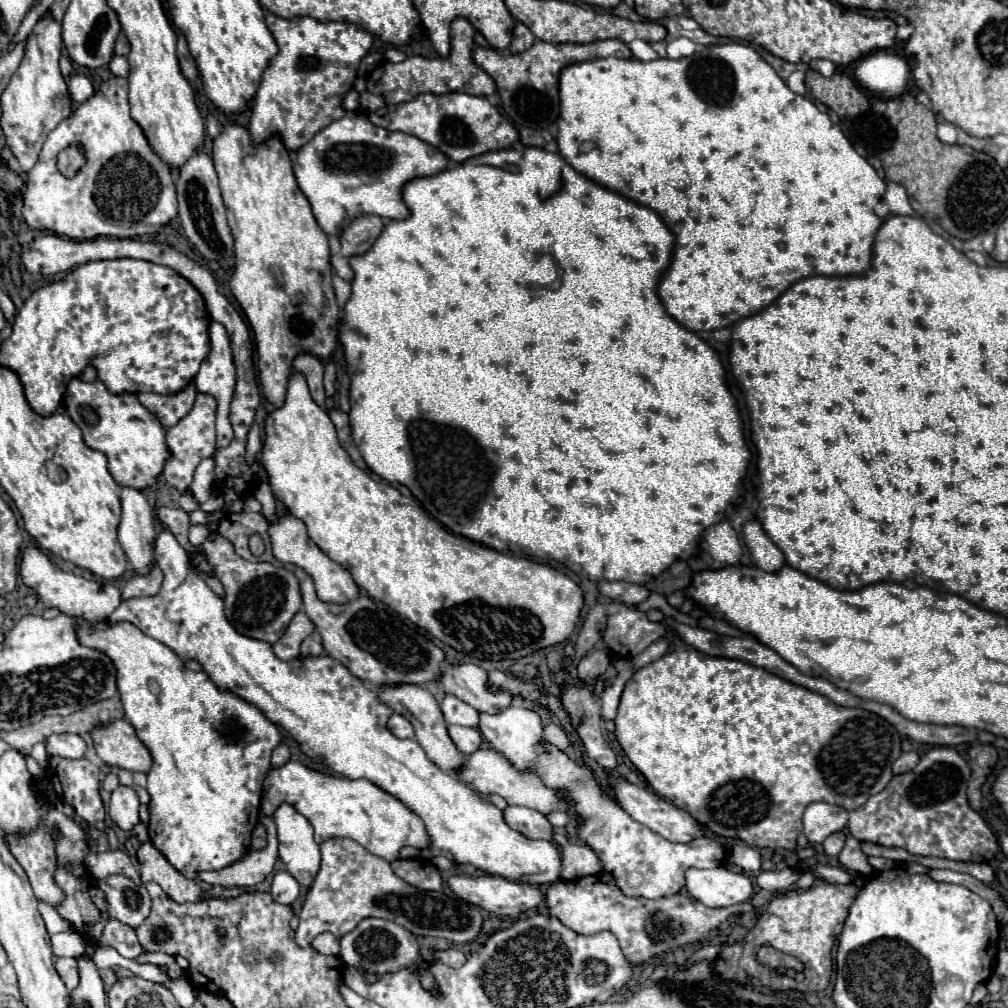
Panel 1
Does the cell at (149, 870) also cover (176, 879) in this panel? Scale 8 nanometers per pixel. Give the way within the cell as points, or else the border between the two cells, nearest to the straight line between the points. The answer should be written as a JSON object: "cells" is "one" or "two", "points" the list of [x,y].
{"cells":"one","points":[[163,871]]}

